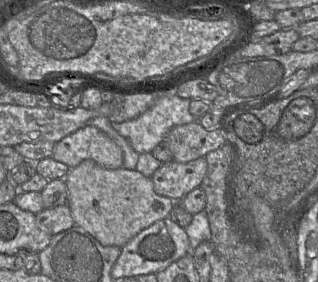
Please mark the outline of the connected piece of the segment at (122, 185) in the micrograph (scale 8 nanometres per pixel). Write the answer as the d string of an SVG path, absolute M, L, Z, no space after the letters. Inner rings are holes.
M91 159L69 170L65 177L67 205L75 225L81 227L104 246L122 248L142 230L169 218L175 201L158 195L150 177L123 167L106 169Z

